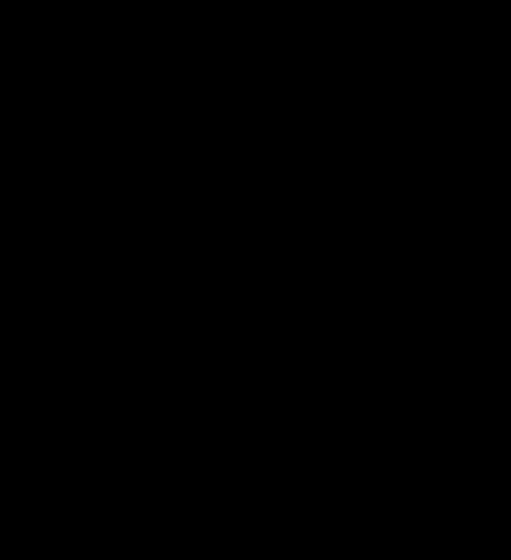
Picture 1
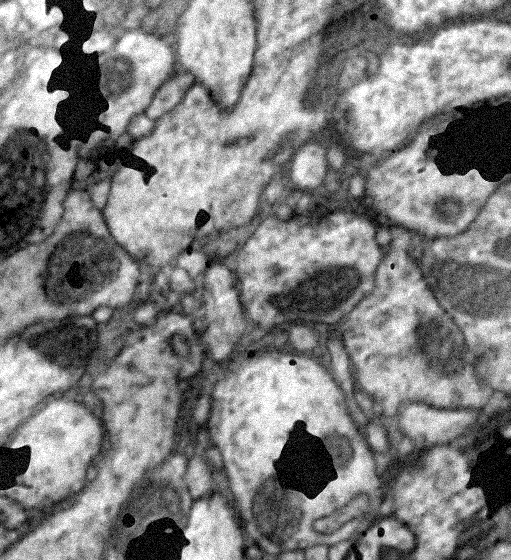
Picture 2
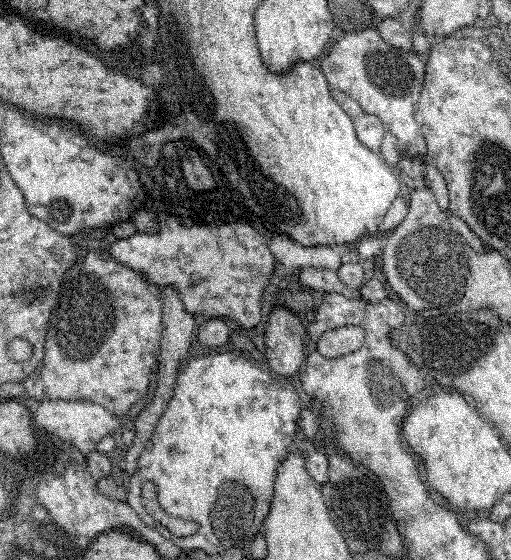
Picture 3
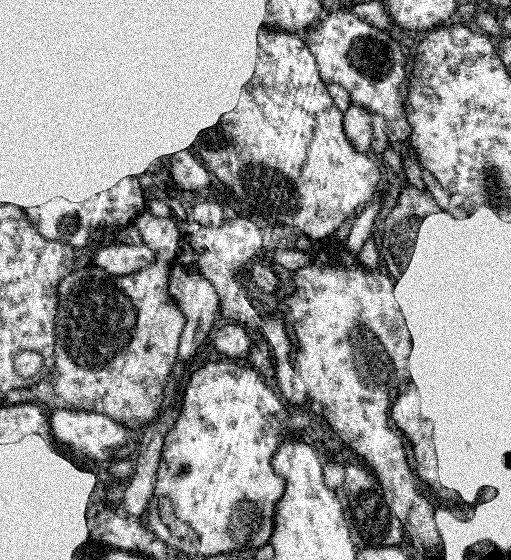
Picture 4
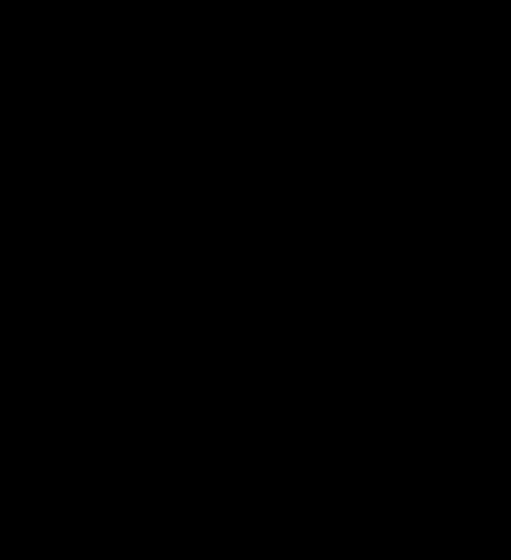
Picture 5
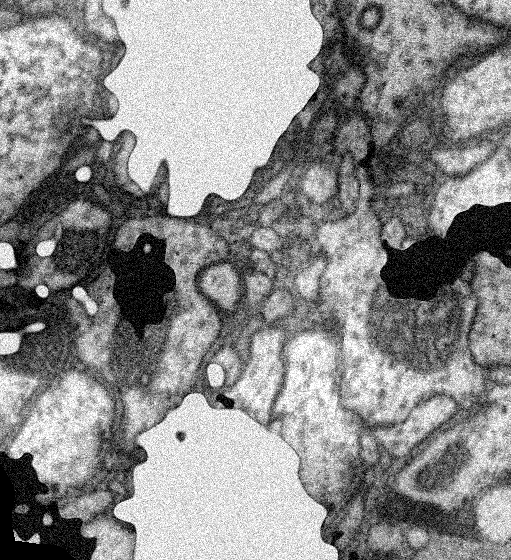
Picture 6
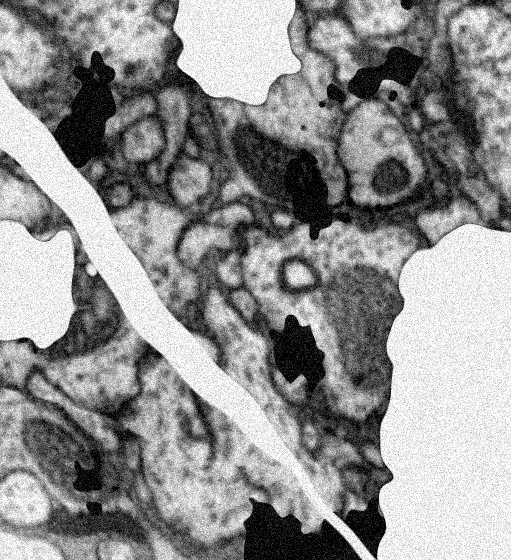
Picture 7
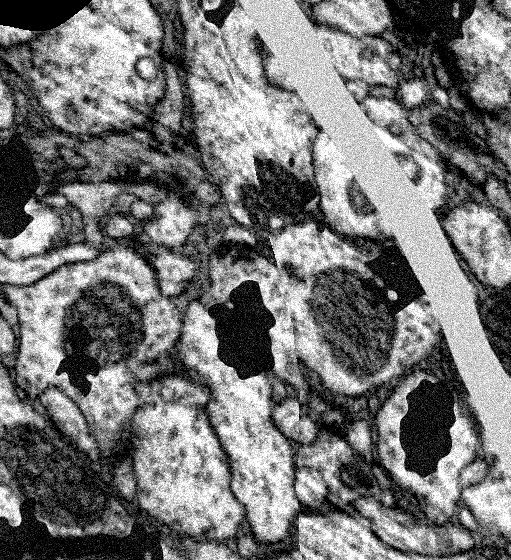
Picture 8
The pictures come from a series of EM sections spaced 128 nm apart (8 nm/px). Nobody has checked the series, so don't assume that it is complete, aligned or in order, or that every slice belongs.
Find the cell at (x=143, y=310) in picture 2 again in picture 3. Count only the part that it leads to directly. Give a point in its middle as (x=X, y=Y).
(x=322, y=280)

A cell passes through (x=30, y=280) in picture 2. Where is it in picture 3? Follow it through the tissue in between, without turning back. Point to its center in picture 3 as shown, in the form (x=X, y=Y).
(x=429, y=265)

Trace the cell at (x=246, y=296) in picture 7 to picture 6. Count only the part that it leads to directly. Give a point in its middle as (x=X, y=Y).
(x=278, y=304)

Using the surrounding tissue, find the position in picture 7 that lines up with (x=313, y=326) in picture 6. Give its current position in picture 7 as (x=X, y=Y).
(x=198, y=326)

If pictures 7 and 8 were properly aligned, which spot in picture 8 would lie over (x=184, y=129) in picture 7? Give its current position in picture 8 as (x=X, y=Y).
(x=174, y=172)

